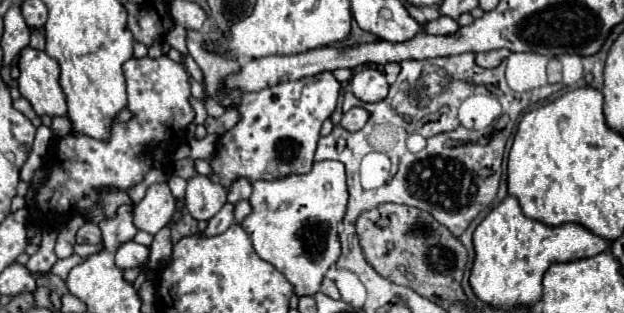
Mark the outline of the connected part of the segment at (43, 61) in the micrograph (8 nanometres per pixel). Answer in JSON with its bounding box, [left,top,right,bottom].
[19,46,67,116]

